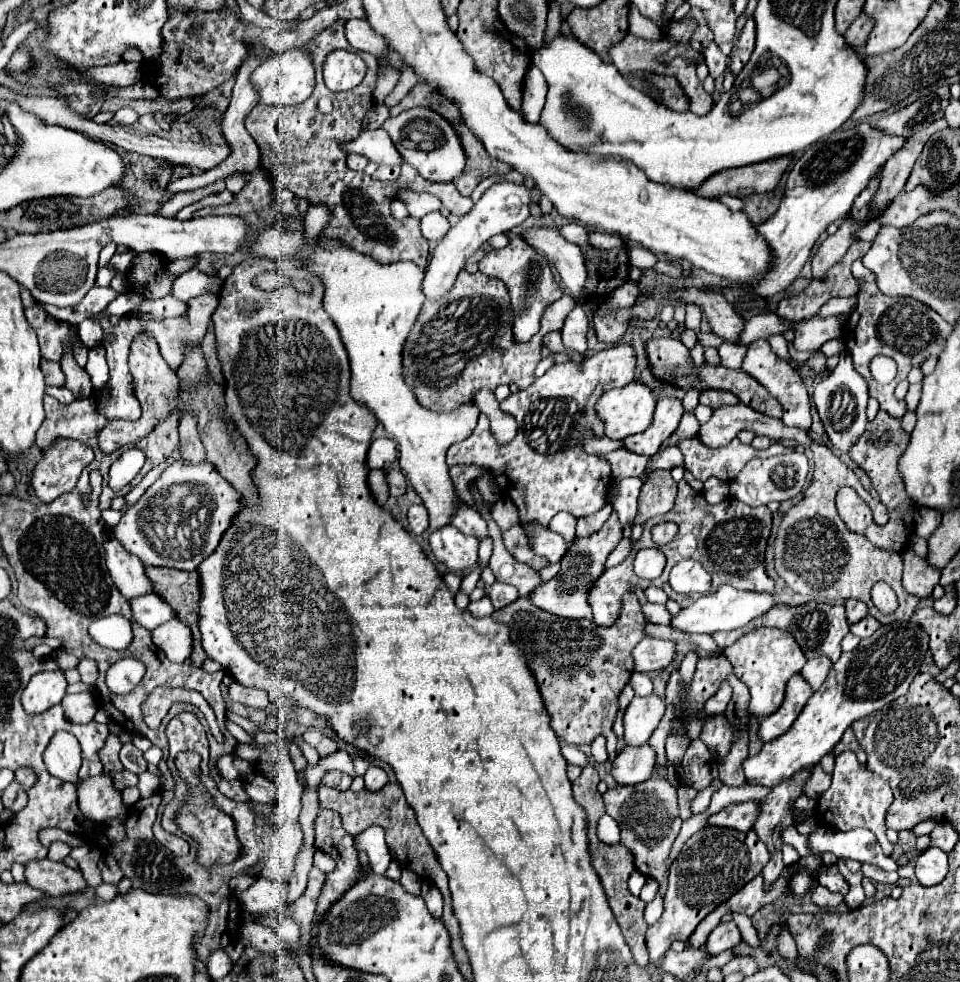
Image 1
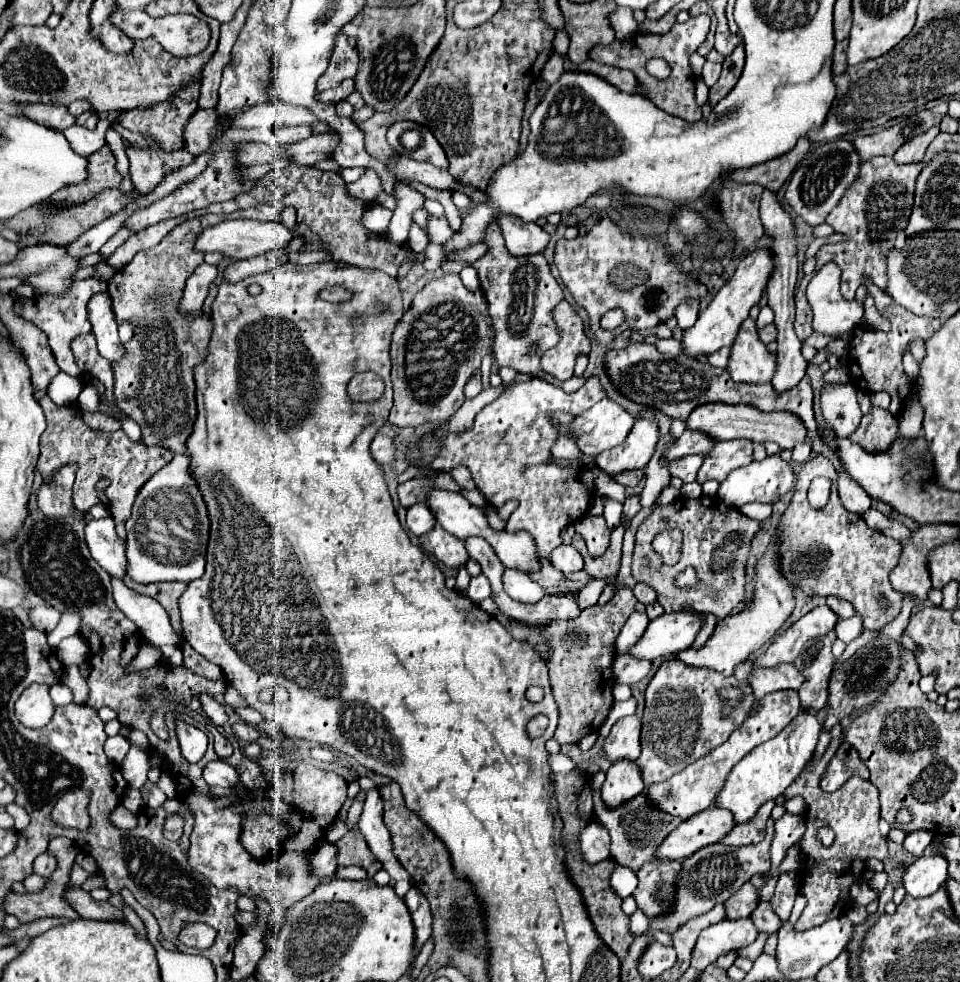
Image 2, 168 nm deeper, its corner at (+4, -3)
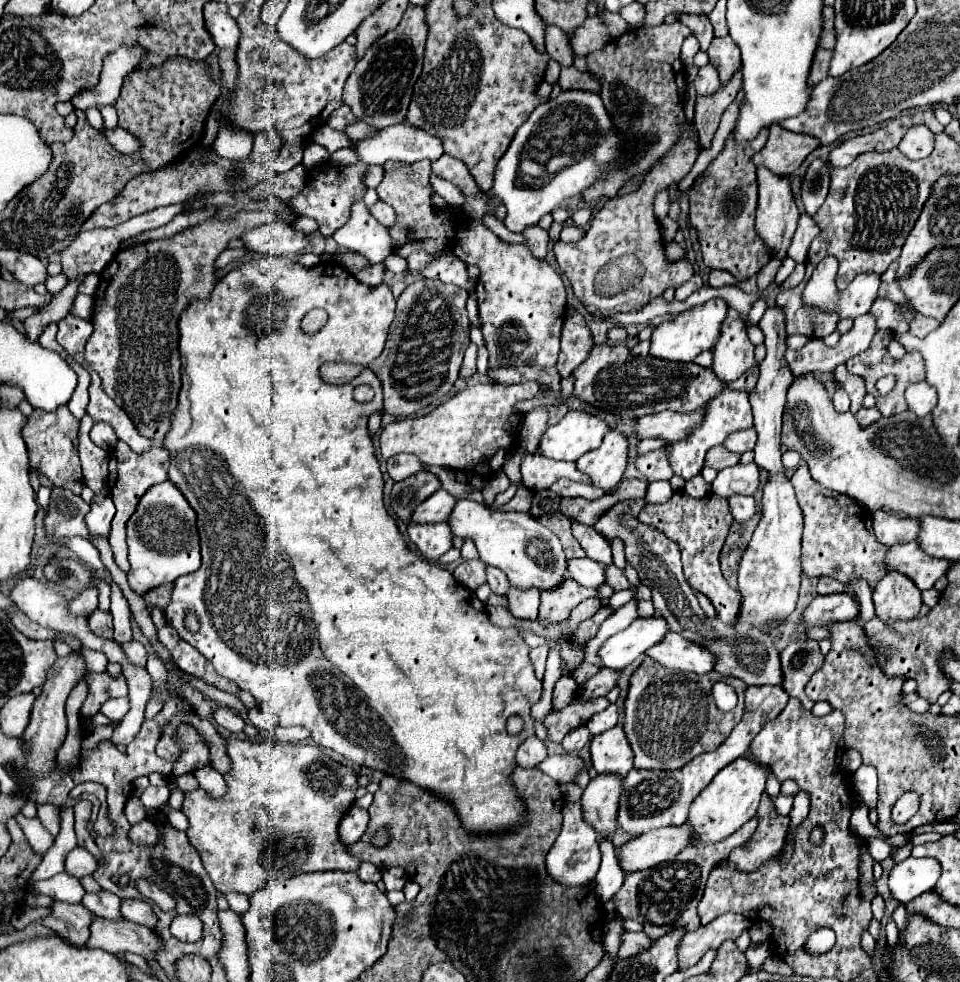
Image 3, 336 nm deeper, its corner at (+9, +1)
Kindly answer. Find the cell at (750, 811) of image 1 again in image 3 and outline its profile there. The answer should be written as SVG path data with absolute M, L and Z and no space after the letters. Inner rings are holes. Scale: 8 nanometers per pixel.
M668 826L660 830L646 832L628 840L616 852L620 868L628 872L638 872L644 868L654 868L656 864L672 860L682 848L690 844L688 826Z

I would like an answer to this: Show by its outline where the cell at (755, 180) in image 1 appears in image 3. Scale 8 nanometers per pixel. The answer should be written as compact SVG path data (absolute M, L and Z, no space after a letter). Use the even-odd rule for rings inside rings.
M772 124L766 146L758 154L754 154L752 162L756 166L760 164L766 166L778 176L786 176L786 174L792 174L804 162L804 158L818 146L820 146L820 140L808 134L794 134L790 130L784 130Z

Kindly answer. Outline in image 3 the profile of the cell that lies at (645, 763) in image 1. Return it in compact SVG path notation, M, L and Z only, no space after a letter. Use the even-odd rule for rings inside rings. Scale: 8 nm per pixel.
M596 776L590 780L582 794L582 812L584 820L596 828L600 838L612 838L616 832L616 812L618 812L618 798L620 798L622 776Z

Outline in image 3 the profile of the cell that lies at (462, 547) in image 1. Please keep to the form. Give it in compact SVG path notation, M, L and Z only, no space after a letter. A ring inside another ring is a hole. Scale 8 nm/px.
M408 522L408 536L428 560L438 560L452 548L452 530L446 522Z

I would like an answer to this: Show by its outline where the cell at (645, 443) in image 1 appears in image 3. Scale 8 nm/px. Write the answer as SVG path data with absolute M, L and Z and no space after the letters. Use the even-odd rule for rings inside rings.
M610 430L604 436L600 448L586 452L584 456L580 456L580 460L576 460L576 468L590 478L592 486L608 492L620 482L626 470L626 462L628 442L620 432Z

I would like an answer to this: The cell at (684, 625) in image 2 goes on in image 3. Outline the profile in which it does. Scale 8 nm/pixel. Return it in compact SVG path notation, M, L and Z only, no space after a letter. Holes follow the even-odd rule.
M652 616L652 618L634 620L630 628L614 634L600 646L598 656L602 660L602 666L612 670L626 668L638 656L642 656L650 646L658 644L666 632L668 624L664 618Z

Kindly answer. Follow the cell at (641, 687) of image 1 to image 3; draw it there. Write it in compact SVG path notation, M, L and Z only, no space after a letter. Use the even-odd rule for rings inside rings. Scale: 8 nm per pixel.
M610 704L604 712L592 716L592 718L588 720L586 728L590 730L592 736L596 736L596 734L600 734L600 732L616 726L616 722L618 722L618 708L616 708L616 704Z

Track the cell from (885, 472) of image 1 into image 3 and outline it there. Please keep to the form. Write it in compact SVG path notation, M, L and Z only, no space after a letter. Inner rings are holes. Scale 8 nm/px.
M860 408L860 410L856 412L856 418L858 418L858 422L860 422L862 426L866 426L866 424L876 422L876 420L880 418L880 412L878 412L876 408Z

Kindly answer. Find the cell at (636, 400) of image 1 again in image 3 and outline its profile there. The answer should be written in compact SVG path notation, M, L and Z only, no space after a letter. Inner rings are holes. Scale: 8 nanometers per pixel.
M572 410L546 430L538 450L546 458L576 462L582 454L598 448L606 432L608 426L598 416Z

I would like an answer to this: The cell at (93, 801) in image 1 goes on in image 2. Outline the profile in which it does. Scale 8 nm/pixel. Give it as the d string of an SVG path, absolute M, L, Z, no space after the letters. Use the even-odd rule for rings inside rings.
M122 804L118 805L111 814L109 814L109 822L117 828L123 828L123 830L129 830L129 828L135 828L137 824L137 818L133 812L129 812Z

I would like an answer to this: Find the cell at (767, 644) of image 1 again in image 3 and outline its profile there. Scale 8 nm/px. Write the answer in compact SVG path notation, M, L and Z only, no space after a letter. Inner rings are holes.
M838 592L838 594L826 594L816 596L810 606L804 612L804 624L802 628L808 630L810 626L826 626L830 622L846 622L856 620L860 614L860 606L854 598L854 592Z

